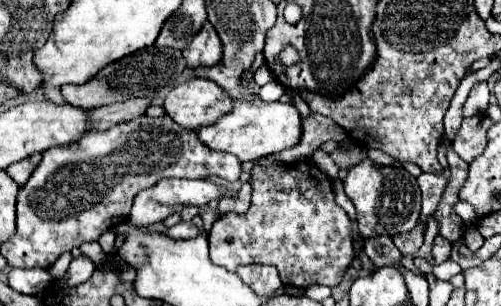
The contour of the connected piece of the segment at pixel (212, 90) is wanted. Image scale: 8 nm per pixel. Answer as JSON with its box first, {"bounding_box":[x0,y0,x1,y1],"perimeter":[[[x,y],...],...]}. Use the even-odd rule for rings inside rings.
{"bounding_box":[165,77,231,129],"perimeter":[[[195,77],[175,85],[165,97],[165,113],[185,129],[201,129],[231,109],[231,97],[215,81]]]}

